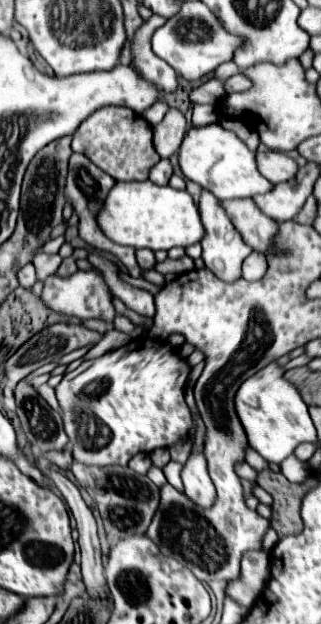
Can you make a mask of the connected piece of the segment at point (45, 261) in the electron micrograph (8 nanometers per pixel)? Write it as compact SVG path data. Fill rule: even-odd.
M44 252L36 254L36 258L32 260L32 264L36 268L36 278L38 280L46 280L50 274L54 274L58 270L60 262L62 262L62 258L58 254L52 254L52 256L48 256Z

